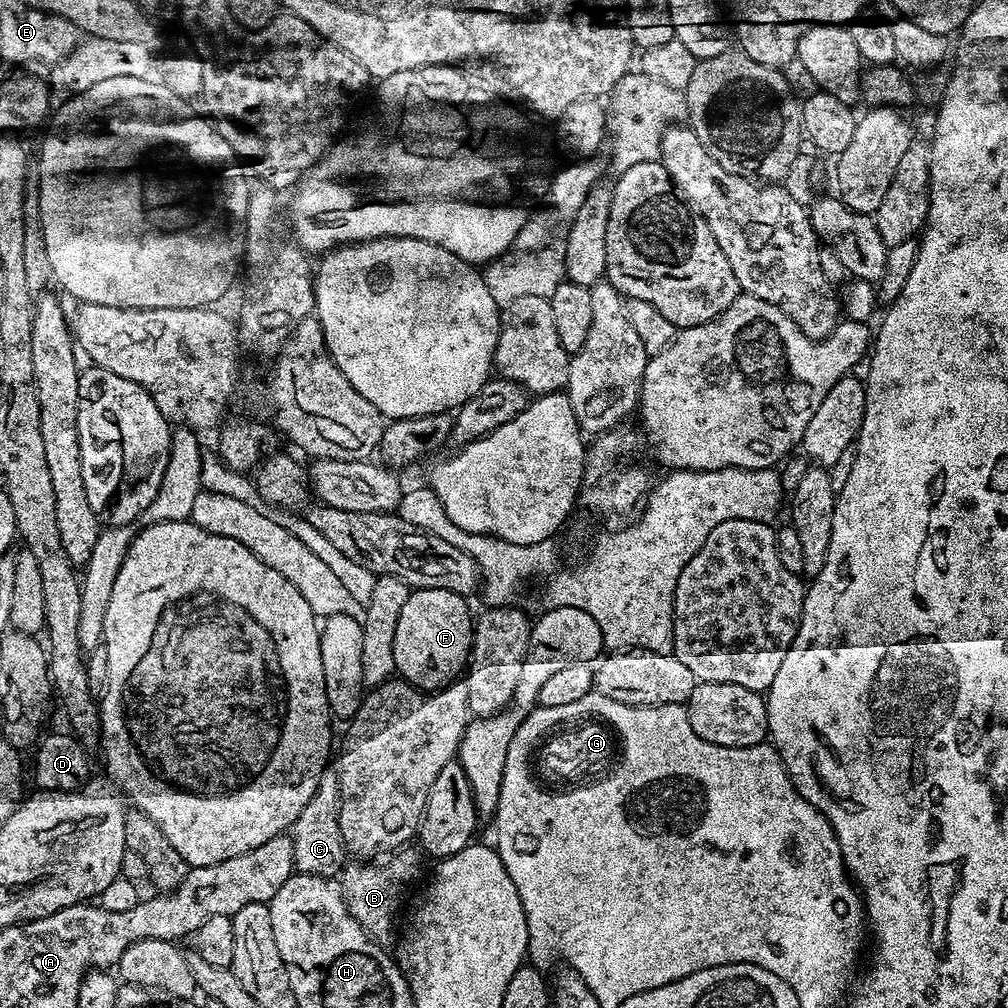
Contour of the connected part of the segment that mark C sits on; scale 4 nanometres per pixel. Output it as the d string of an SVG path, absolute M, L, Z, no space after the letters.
M325 770L320 776L310 802L302 806L302 814L292 823L290 835L294 846L295 871L301 876L326 876L336 878L344 871L346 849L338 826L340 809L340 778L335 771Z

